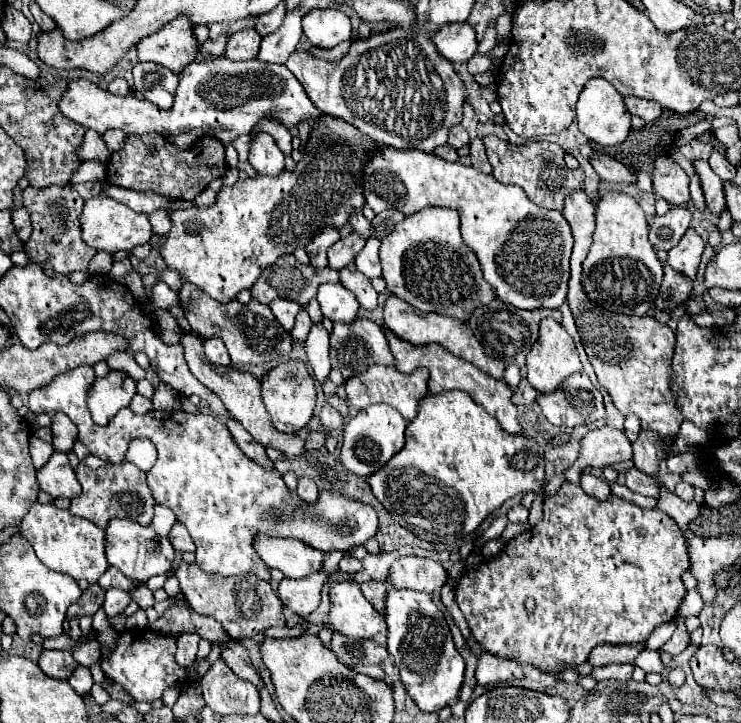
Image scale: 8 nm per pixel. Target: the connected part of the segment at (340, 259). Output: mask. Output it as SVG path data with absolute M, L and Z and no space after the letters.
M351 231L347 237L341 237L335 245L329 247L329 267L339 271L341 267L353 263L353 257L363 249L367 241L357 233Z

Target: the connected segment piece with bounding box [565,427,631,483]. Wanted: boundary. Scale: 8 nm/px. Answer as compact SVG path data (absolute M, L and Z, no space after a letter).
M601 427L593 429L581 439L581 449L575 465L571 465L565 473L567 481L577 483L579 475L585 467L609 467L621 461L631 459L631 449L629 449L629 439L625 437L623 431L611 429L611 427Z

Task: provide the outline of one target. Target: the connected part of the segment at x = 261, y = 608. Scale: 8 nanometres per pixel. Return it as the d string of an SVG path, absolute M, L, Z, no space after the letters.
M179 563L179 567L175 569L175 577L179 579L181 591L183 591L185 599L189 601L191 609L219 621L229 637L245 639L245 637L253 637L273 625L285 627L283 603L279 601L277 593L271 589L271 585L267 581L261 581L259 577L211 575L211 573L201 571L197 565L189 565L189 563Z

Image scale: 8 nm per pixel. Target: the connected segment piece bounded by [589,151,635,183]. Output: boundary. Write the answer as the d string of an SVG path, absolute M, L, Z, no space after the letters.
M593 151L591 157L589 157L589 163L593 165L593 169L597 171L597 175L599 175L603 181L635 183L633 173L631 173L623 163L619 163L619 161L613 159L613 157L607 157L607 155L603 155L603 153Z

